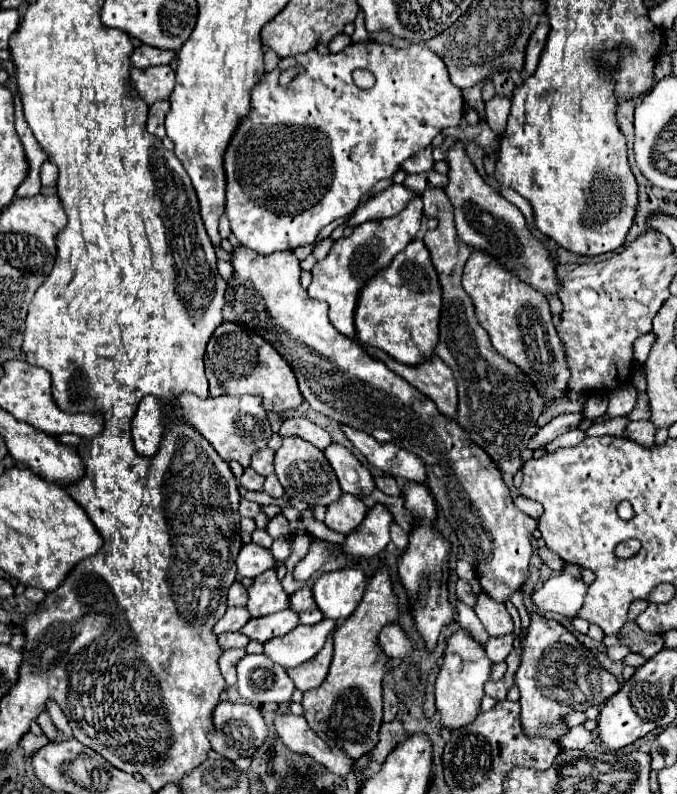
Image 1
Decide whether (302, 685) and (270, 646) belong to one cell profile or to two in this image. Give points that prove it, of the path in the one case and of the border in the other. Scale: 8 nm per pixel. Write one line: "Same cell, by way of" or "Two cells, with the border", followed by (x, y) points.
Two cells, with the border (286, 670), (299, 667), (299, 665), (314, 659), (315, 655), (319, 654), (319, 651), (325, 646), (327, 639), (331, 636)

